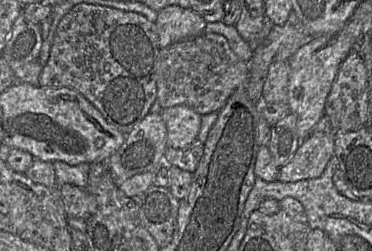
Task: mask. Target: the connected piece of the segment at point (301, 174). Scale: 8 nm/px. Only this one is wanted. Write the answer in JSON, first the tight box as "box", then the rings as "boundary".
{"box":[278,133,335,181],"boundary":[[[312,133],[301,142],[293,158],[279,168],[278,181],[319,178],[335,155],[335,133]]]}

